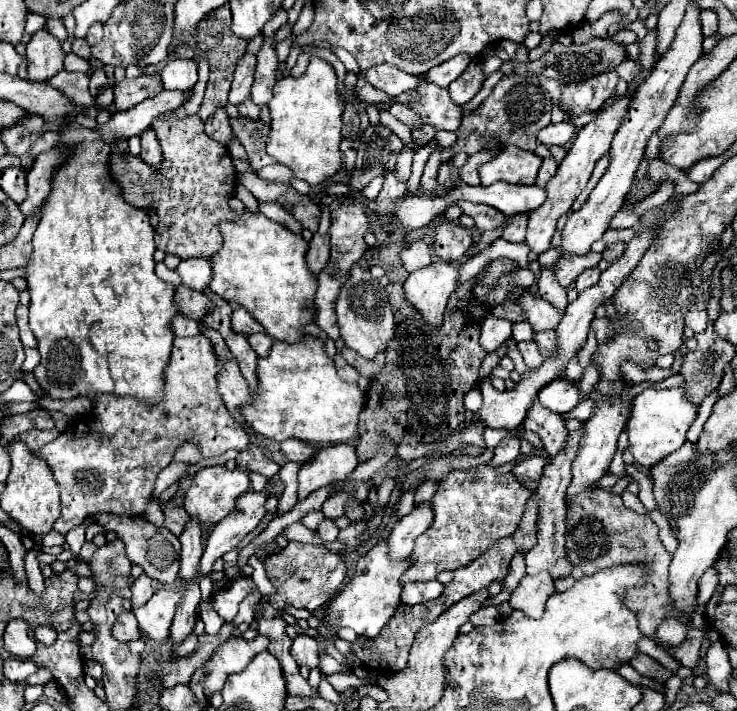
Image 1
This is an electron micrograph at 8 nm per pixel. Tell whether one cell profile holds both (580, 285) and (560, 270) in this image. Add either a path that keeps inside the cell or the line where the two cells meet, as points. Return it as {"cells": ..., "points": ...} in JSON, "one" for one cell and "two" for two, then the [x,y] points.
{"cells":"two","points":[[573,285],[575,279],[577,279],[577,277],[579,277],[579,275],[583,273],[583,271],[586,271],[587,269],[597,266]]}

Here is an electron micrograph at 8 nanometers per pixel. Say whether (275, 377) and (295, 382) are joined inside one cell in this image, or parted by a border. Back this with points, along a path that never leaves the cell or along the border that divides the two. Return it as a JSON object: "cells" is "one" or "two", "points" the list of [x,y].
{"cells":"one","points":[[283,386]]}

